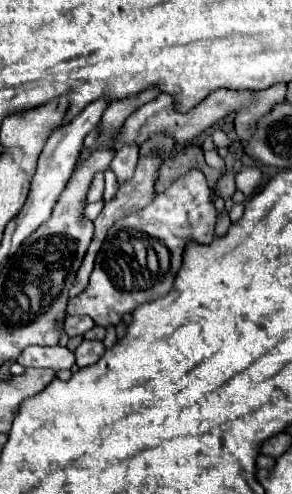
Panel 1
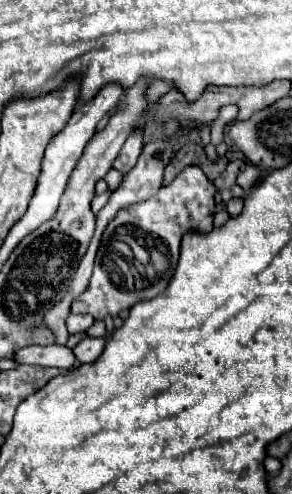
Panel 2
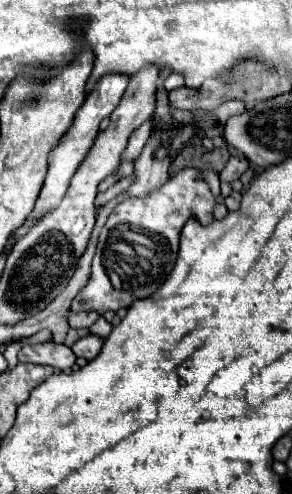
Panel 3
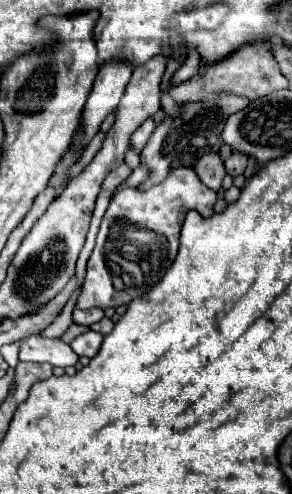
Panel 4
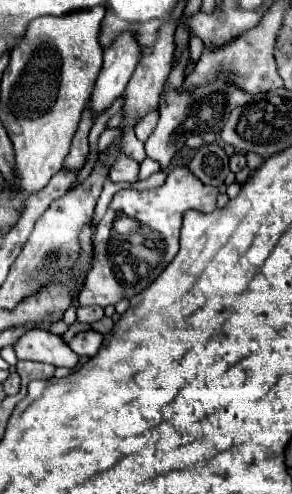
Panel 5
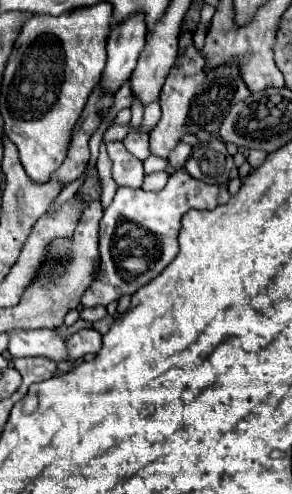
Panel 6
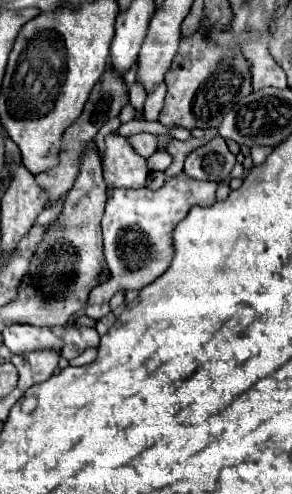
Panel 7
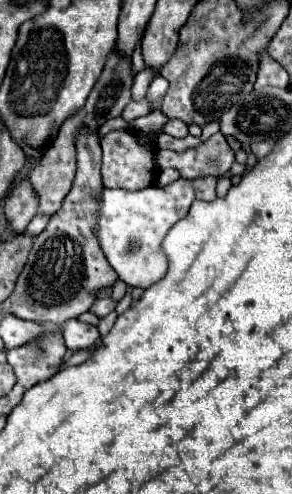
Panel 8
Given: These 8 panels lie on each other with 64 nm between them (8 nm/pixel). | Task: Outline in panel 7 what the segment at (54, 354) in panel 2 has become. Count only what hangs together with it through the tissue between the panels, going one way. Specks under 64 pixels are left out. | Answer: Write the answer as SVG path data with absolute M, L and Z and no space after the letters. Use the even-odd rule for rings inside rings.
M8 324L2 330L4 344L10 348L12 354L16 352L30 352L32 348L56 348L60 350L60 338L50 328L36 328L30 324Z

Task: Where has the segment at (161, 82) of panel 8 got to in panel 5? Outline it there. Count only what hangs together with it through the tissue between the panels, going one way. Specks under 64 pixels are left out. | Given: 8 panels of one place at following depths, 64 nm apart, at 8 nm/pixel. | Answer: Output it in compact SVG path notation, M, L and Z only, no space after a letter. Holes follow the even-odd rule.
M150 110L150 112L136 124L136 136L138 136L140 140L146 140L146 138L152 134L152 130L156 128L158 118L160 118L158 110Z

